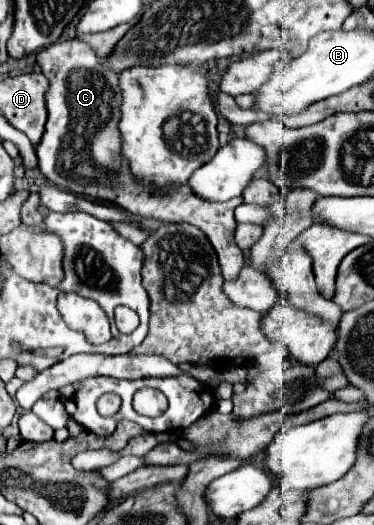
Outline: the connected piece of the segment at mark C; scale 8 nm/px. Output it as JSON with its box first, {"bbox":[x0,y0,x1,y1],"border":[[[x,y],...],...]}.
{"bbox":[36,38,244,280],"border":[[[78,38],[50,44],[48,48],[38,52],[36,62],[50,82],[50,90],[46,94],[48,124],[36,148],[40,174],[68,192],[108,200],[134,216],[156,218],[162,222],[188,222],[198,226],[208,236],[218,254],[224,280],[236,278],[240,268],[244,266],[244,256],[234,242],[234,208],[242,204],[242,198],[232,198],[228,202],[216,204],[206,202],[194,196],[188,184],[178,186],[166,196],[150,194],[148,190],[144,192],[144,188],[140,188],[140,182],[130,176],[128,164],[118,158],[118,106],[122,98],[122,92],[118,88],[118,74],[106,70],[94,50]]]}

